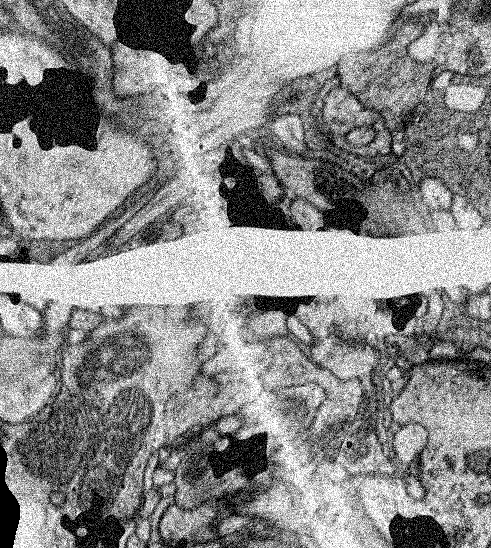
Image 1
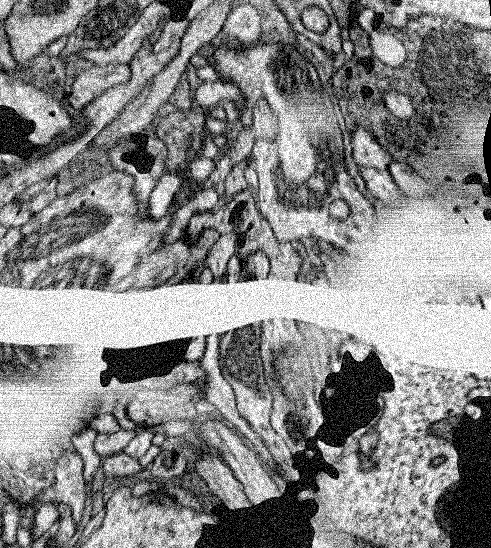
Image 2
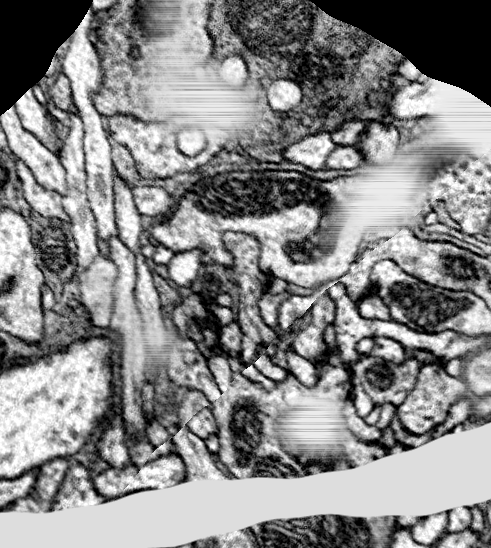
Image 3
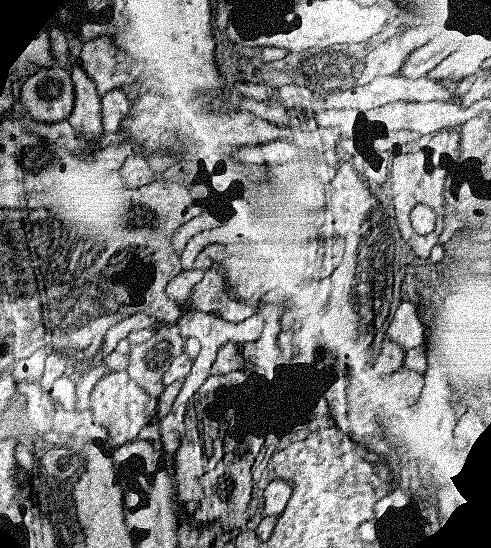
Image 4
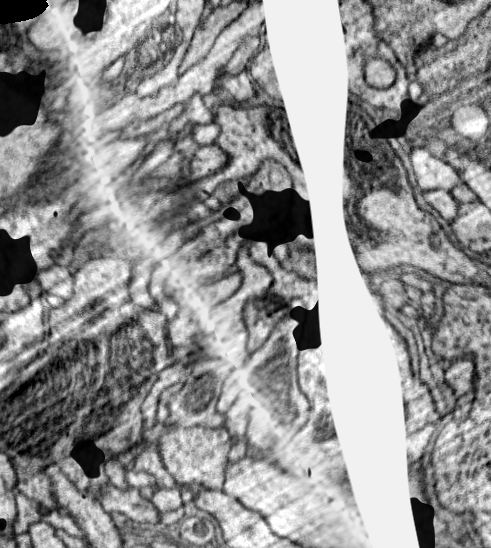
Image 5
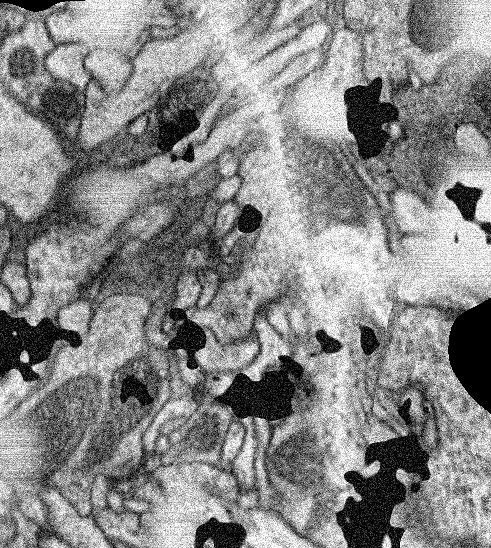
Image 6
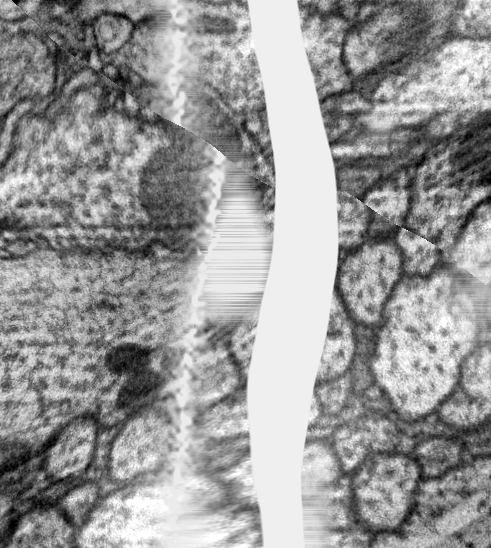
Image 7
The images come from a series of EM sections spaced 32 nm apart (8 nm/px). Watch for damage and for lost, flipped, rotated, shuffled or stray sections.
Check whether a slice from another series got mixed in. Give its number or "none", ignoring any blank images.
7

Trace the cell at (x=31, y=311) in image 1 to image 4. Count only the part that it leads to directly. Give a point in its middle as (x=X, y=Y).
(x=85, y=119)

